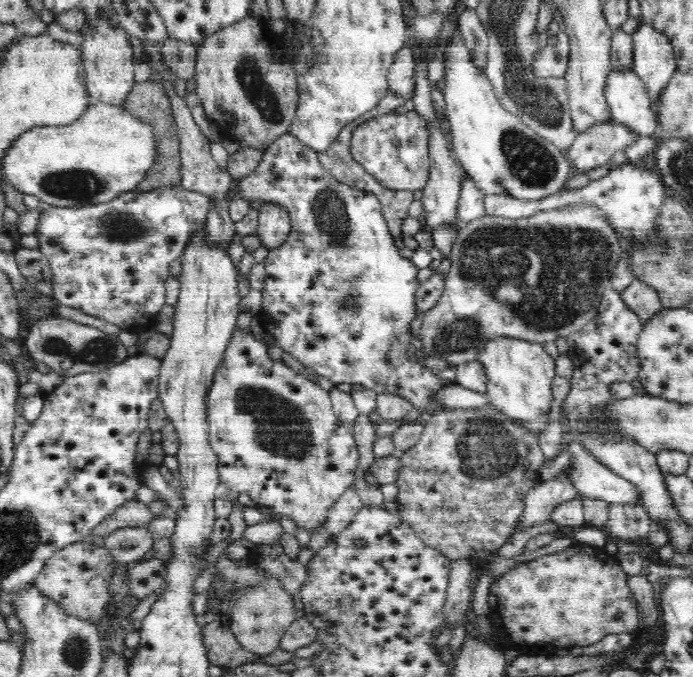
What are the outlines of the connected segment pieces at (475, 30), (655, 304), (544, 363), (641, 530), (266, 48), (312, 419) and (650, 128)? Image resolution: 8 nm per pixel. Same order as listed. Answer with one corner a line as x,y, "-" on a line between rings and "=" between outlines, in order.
463,8
456,16
456,22
459,23
459,32
464,44
470,49
474,65
484,73
489,42
488,35
480,24
480,17
476,11
=
635,278
634,282
630,283
630,286
627,286
621,292
621,297
625,305
644,322
662,310
657,292
645,286
644,282
635,280
=
511,337
490,338
477,361
488,378
487,396
490,406
513,420
520,420
536,435
548,428
548,414
552,408
552,380
556,376
555,359
544,351
541,344
=
609,503
609,519
604,528
611,540
646,540
652,519
639,504
=
250,16
230,27
224,27
207,36
197,45
194,80
195,93
200,98
209,120
213,120
224,138
238,141
242,148
267,149
280,136
289,133
299,104
298,76
287,56
282,56
276,46
278,33
260,26
258,19
=
238,324
235,326
235,335
232,336
231,344
228,346
227,351
224,352
223,360
219,363
220,367
213,379
214,383
208,390
206,408
209,446
212,447
213,454
217,456
217,468
222,483
222,491
230,488
230,490
234,490
234,496
239,492
248,492
254,502
266,505
277,514
286,514
298,526
302,524
311,534
314,528
321,526
327,519
327,512
331,506
356,482
354,470
358,466
357,444
352,431
338,421
326,390
321,388
319,384
314,384
312,380
309,380
300,372
294,372
292,368
288,368
282,360
272,360
268,355
269,347
269,345
263,344
261,340
257,340
253,334
243,332
=
634,69
612,70
606,82
605,97
611,116
632,135
655,137
659,117
651,104
650,93

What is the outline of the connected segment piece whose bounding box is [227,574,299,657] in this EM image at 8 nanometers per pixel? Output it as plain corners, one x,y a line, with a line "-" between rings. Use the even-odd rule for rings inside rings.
273,574
266,576
266,579
268,582
264,586
258,586
258,590
248,590
248,594
240,599
238,606
234,608
232,620
227,622
237,641
258,657
280,649
279,640
296,621
296,609
299,606
294,589
284,589
282,581

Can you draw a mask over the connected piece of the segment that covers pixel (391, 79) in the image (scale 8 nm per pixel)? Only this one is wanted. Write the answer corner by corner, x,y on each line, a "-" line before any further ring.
404,47
395,56
387,74
388,88
392,93
404,97
408,104
413,97
415,83
415,57
410,47

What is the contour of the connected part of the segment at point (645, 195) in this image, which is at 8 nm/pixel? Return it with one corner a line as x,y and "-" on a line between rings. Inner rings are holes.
628,161
619,166
613,165
608,174
605,174
601,179
590,179
588,184
582,188
560,192
560,194
544,198
540,202
525,202
509,198
509,196
503,198
503,196
486,195
484,198
485,214
516,220
583,201
585,204
594,204
604,211
604,215
610,219
612,227
625,244
633,237
649,233
652,220
657,215
661,202
671,196
664,183
661,182
660,175
656,174
656,170
647,171
644,168
648,168
648,166
644,166
639,161

